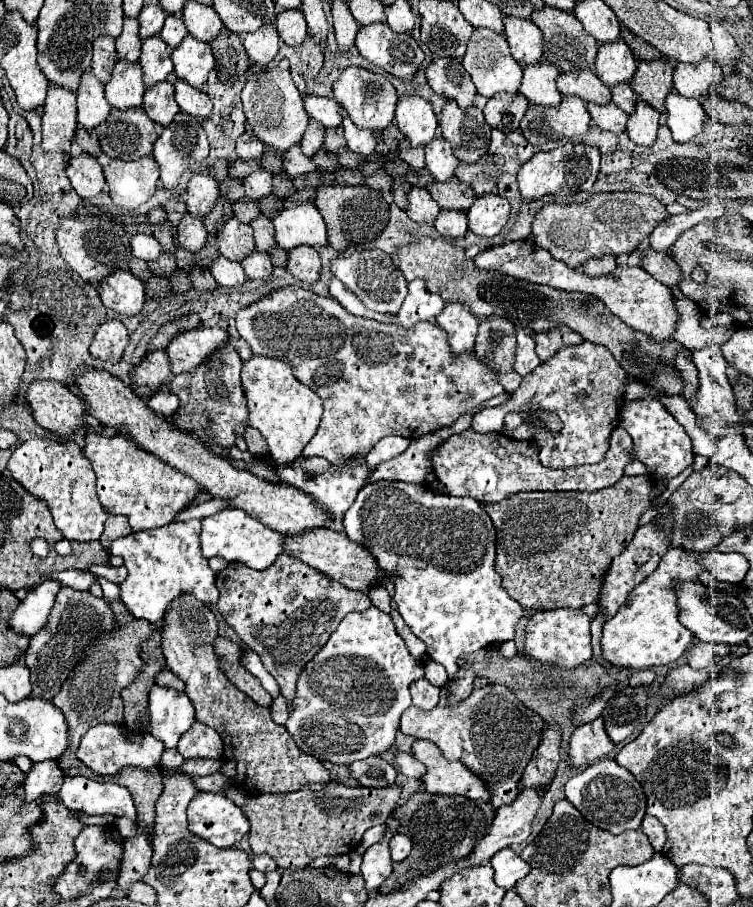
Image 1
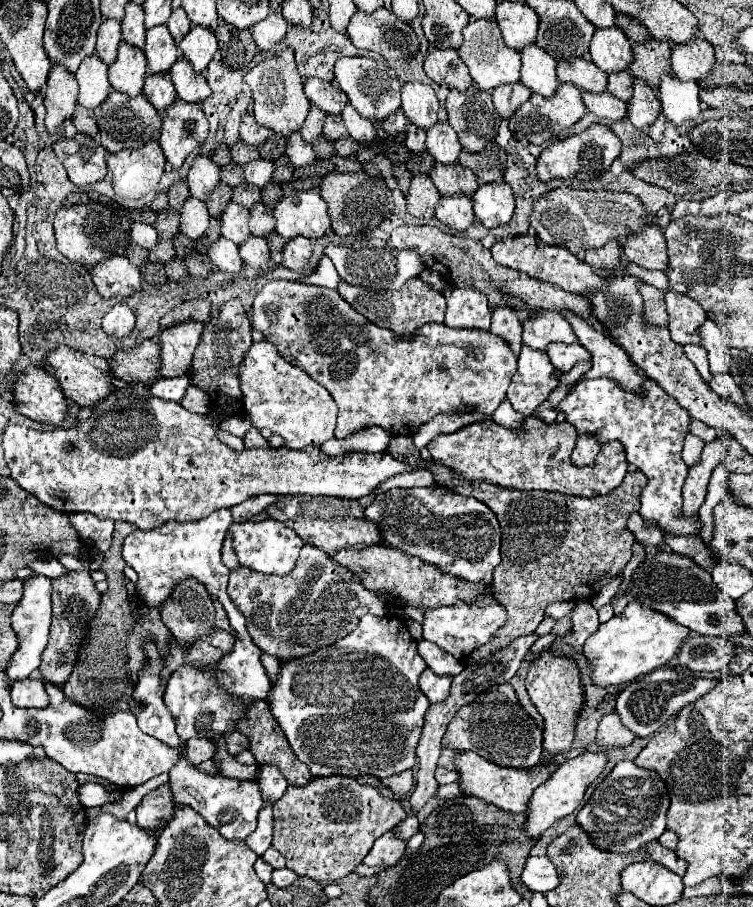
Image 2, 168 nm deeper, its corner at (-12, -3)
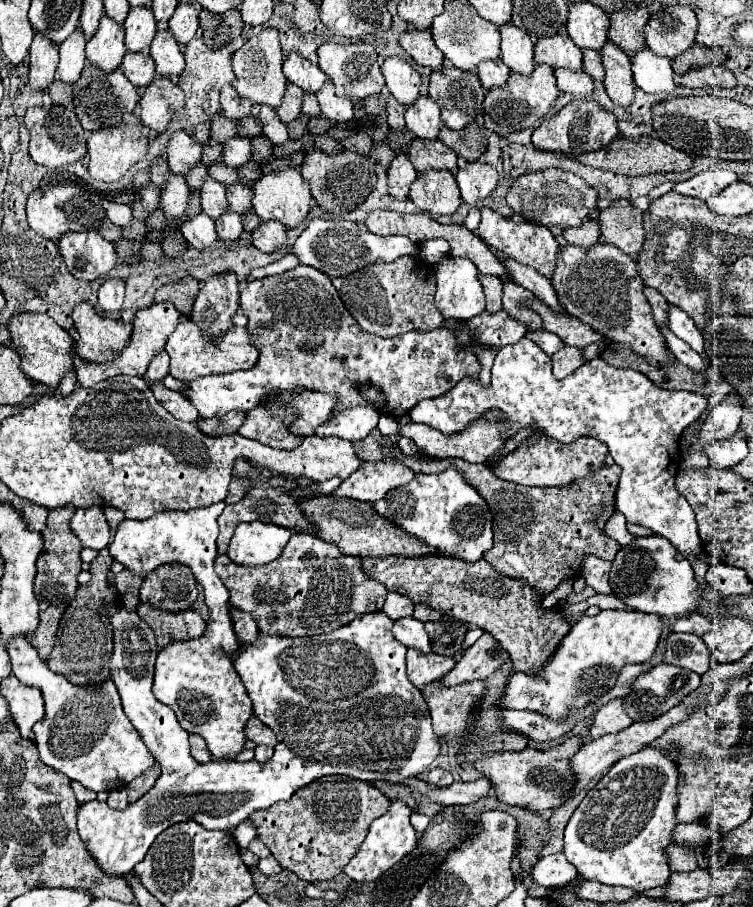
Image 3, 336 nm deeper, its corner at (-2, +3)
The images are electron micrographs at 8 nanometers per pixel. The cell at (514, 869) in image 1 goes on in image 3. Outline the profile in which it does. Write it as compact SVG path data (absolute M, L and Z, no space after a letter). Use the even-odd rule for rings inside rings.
M563 852L539 858L531 874L533 880L545 888L561 888L577 878L575 866L565 858Z

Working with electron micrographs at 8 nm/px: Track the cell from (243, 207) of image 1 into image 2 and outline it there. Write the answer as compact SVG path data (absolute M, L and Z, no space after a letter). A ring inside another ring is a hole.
M249 184L233 188L233 202L243 204L247 210L251 210L257 202L261 202L261 190L255 186L249 186Z

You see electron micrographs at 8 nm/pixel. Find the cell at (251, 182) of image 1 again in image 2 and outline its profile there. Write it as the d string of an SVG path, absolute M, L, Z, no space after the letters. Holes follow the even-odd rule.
M259 158L255 162L249 162L243 170L245 170L245 180L261 190L273 180L273 164L269 160Z

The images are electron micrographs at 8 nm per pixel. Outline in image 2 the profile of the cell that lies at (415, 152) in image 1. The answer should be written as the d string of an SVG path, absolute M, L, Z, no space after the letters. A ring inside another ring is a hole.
M409 124L409 130L407 130L407 148L415 154L423 154L425 152L425 130Z

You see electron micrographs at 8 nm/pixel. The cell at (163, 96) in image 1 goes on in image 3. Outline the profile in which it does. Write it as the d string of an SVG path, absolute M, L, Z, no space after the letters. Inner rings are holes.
M127 52L123 56L121 68L129 82L137 88L145 88L149 82L155 80L155 64L145 52Z

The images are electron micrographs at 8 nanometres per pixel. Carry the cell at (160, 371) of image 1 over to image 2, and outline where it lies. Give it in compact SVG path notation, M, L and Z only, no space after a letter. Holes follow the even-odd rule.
M145 340L129 352L117 352L113 358L113 374L127 384L145 384L161 380L161 344Z

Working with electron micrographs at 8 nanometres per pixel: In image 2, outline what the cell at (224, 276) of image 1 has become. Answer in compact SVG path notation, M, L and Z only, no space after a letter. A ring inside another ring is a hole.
M223 236L209 248L209 258L211 258L211 262L219 270L223 270L227 274L237 276L243 270L243 262L241 262L241 256L239 256L239 248L233 246L233 242L225 240Z

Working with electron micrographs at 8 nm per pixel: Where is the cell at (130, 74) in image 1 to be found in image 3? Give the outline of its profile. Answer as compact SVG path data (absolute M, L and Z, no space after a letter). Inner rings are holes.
M103 16L99 20L99 28L91 40L85 44L87 60L105 72L113 72L121 66L121 60L125 56L127 48L123 42L123 26L115 24L109 16Z

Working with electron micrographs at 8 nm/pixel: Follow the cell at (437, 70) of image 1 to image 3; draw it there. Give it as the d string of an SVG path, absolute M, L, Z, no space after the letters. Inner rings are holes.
M407 30L399 38L399 46L421 66L443 68L443 52L435 46L429 30Z

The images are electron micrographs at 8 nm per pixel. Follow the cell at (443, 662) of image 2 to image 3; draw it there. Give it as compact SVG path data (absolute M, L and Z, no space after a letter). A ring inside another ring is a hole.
M413 616L397 620L393 624L393 636L407 648L415 648L419 652L431 652L431 642L429 642L425 624L415 620Z

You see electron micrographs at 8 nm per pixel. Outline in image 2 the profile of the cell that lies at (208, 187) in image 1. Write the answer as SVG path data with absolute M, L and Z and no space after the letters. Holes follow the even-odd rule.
M197 156L191 170L189 170L189 176L187 176L191 198L207 202L211 192L217 188L219 182L221 182L219 180L219 168L211 162L211 158Z

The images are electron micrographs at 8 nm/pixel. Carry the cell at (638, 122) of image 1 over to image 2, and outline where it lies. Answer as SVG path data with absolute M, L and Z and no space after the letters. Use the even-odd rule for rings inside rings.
M635 80L633 98L627 104L627 118L631 120L631 124L637 130L643 130L651 126L659 114L661 114L661 102L657 94L649 86L645 86L645 82Z

